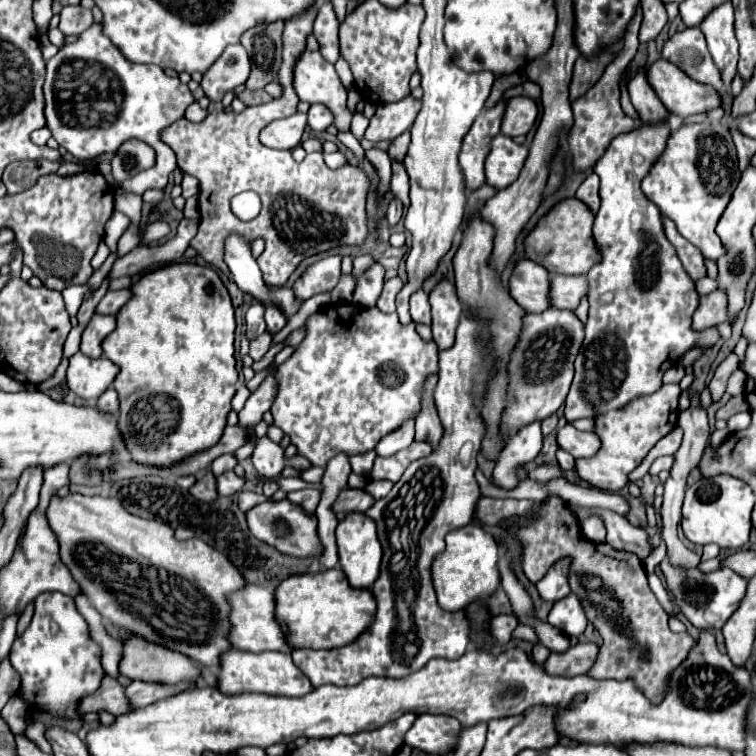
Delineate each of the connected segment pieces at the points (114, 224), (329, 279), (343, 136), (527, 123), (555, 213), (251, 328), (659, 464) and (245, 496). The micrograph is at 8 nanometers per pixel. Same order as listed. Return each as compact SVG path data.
M114 211L111 218L105 225L104 241L111 253L117 251L117 243L121 235L126 231L130 224L130 219L119 211Z
M329 255L309 267L293 285L293 291L301 299L309 299L317 293L331 291L341 277L341 255Z
M339 132L337 134L337 139L343 143L347 148L349 148L357 158L362 158L365 154L364 149L361 147L359 141L354 137L354 135L349 132Z
M513 97L507 99L505 117L501 123L501 133L509 137L527 135L537 119L537 105L529 97Z
M563 199L549 213L545 213L537 225L527 233L525 257L543 265L549 273L563 273L563 275L585 275L593 261L597 261L597 249L593 249L593 215L581 201L577 199Z
M257 303L253 307L249 307L247 315L245 315L245 321L247 321L247 339L255 339L257 335L261 335L267 325L265 325L265 319L263 319L263 305Z
M667 455L664 457L657 457L655 461L653 461L653 465L651 465L649 469L649 473L651 475L657 475L659 471L663 471L663 469L671 469L671 465L673 465L673 455Z
M245 489L245 491L239 493L239 509L241 509L241 511L251 509L255 503L259 505L259 501L263 501L263 499L267 499L267 497L265 497L265 495L257 495L257 493Z

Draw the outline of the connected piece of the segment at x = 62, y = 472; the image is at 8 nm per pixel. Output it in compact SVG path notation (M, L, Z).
M59 463L59 465L53 465L45 471L45 481L43 481L41 495L53 495L63 485L69 485L69 465Z

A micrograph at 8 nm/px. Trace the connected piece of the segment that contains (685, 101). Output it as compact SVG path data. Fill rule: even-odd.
M663 57L645 67L645 77L665 109L679 117L705 113L721 105L717 91L709 89L709 85L697 85L697 81Z

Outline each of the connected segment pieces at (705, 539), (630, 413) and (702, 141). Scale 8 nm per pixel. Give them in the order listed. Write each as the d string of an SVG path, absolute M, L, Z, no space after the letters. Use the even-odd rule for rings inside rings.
M715 475L709 479L699 479L685 493L683 501L683 519L681 527L689 541L697 545L717 543L727 549L741 549L749 541L751 533L751 509L755 503L755 495L751 487L733 477L733 475Z
M663 385L651 395L641 395L621 409L613 409L603 417L595 417L595 433L601 437L601 451L589 459L577 459L577 473L583 481L605 491L621 491L629 473L641 465L653 445L665 437L677 423L679 385Z
M695 123L671 133L665 153L643 179L641 189L645 197L659 207L661 215L669 217L677 225L677 231L695 245L705 259L717 261L727 251L715 233L715 225L723 215L737 181L737 155L729 127L719 123Z

